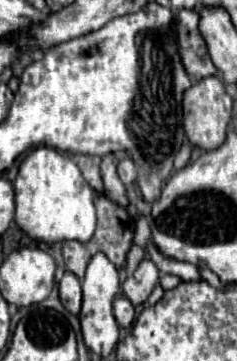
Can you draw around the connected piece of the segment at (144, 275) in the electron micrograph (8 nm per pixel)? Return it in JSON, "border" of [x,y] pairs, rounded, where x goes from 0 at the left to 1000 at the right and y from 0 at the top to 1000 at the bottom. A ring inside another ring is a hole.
{"border":[[[603,715],[586,742],[561,759],[544,759],[536,776],[519,781],[519,809],[570,848],[603,842],[603,837],[620,837],[629,814],[646,809],[662,776],[671,776],[662,737],[646,737],[646,726],[629,715]]]}

